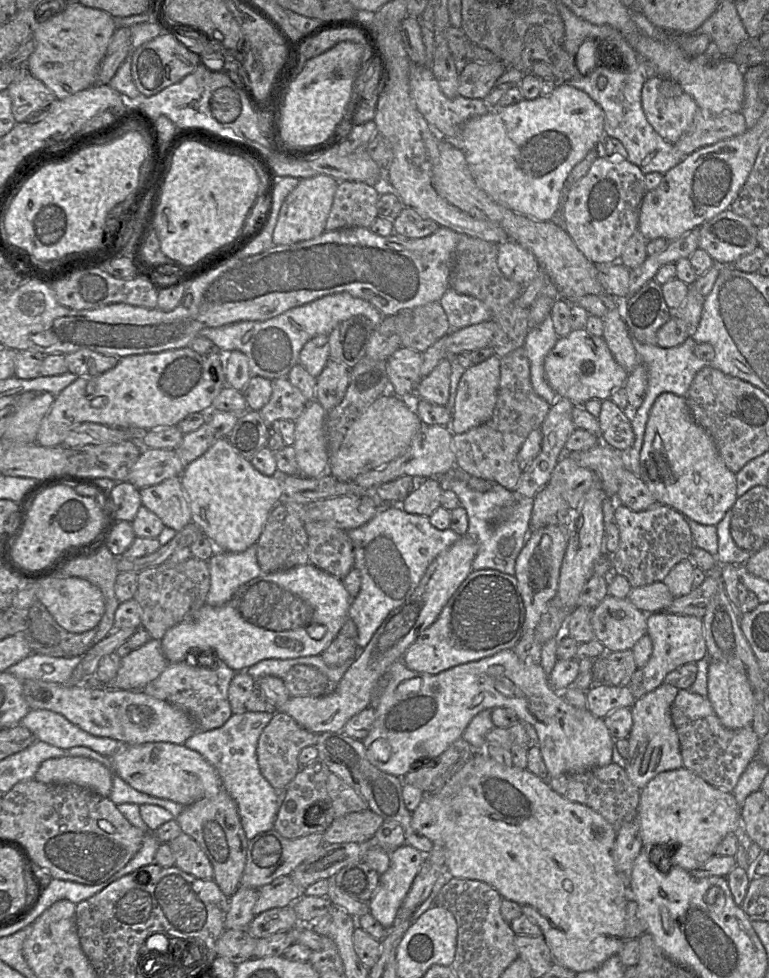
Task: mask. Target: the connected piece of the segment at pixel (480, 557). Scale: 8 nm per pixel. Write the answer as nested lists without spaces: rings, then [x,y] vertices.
[[[452,473],[440,477],[442,489],[453,491],[468,518],[467,535],[478,545],[477,554],[472,562],[472,571],[494,569],[502,573],[514,575],[516,558],[531,532],[530,519],[533,508],[533,499],[515,501],[512,491],[499,484],[486,492],[478,492]]]

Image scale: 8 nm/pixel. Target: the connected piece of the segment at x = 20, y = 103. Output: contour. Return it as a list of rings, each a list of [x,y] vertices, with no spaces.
[[[29,72],[7,88],[12,102],[12,114],[17,123],[33,119],[55,99],[55,94]]]

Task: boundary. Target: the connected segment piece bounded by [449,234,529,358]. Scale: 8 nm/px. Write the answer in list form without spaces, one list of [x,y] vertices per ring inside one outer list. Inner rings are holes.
[[[459,234],[452,257],[449,288],[475,297],[482,301],[491,311],[491,320],[497,325],[490,348],[499,358],[522,347],[529,331],[528,308],[514,304],[520,285],[508,280],[497,265],[498,245],[475,237]]]

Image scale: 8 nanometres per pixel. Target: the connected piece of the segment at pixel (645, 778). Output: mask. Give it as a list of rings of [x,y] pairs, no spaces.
[[[662,683],[655,690],[637,699],[631,707],[633,725],[627,738],[629,755],[625,771],[630,781],[642,790],[659,773],[684,767],[679,737],[672,721],[671,707],[679,689]]]

